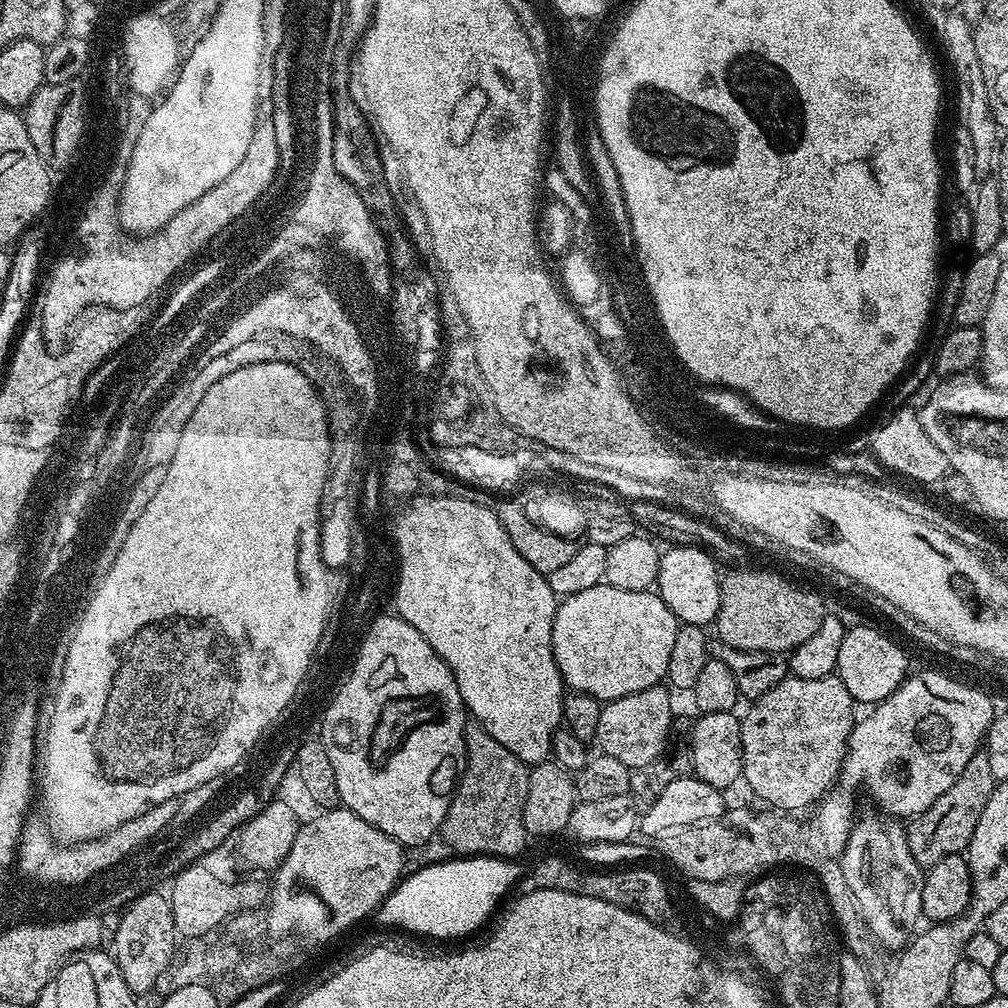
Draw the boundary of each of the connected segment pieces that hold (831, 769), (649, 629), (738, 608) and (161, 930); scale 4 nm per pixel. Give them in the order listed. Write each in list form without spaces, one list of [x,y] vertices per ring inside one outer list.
[[[835,674],[827,676],[826,678],[798,678],[797,676],[789,675],[782,682],[778,682],[778,686],[766,690],[766,694],[762,694],[755,700],[750,714],[746,715],[746,718],[740,722],[740,733],[742,734],[742,762],[744,763],[743,783],[748,783],[749,790],[752,791],[758,799],[765,800],[765,805],[772,805],[778,808],[781,813],[799,813],[801,810],[811,809],[817,802],[823,801],[833,785],[837,783],[838,777],[842,771],[844,749],[848,747],[848,736],[852,733],[852,726],[854,723],[852,708],[854,709],[854,701],[850,694],[850,690],[846,690],[846,686],[840,681],[840,677]]]
[[[607,582],[598,586],[590,586],[590,590],[581,590],[578,594],[570,594],[563,597],[557,603],[554,614],[554,626],[552,627],[552,653],[554,662],[558,666],[560,676],[564,679],[565,689],[572,692],[581,692],[583,696],[593,696],[595,700],[607,702],[617,700],[626,694],[634,694],[638,690],[655,688],[666,677],[669,665],[670,650],[673,649],[675,634],[678,629],[678,621],[674,613],[662,602],[662,598],[655,591],[639,592],[638,590],[618,590],[618,586],[610,586]]]
[[[763,567],[736,568],[733,572],[724,572],[720,582],[720,605],[714,621],[714,629],[719,643],[729,644],[743,652],[778,652],[791,653],[802,642],[813,637],[824,617],[820,615],[820,602],[815,596],[806,593],[804,586],[792,584],[789,577],[778,578],[778,574],[770,574]]]
[[[158,890],[145,892],[132,901],[123,911],[124,916],[114,934],[113,953],[122,970],[123,981],[136,996],[154,990],[156,979],[176,954],[174,942],[178,940],[178,933],[174,926],[171,899],[165,893],[162,895],[159,892]]]

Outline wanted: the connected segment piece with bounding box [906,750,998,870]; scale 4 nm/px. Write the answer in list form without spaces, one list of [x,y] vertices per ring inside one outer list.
[[[978,751],[966,762],[966,770],[946,794],[938,797],[921,816],[911,817],[906,828],[908,845],[921,868],[930,869],[942,862],[944,856],[958,856],[967,849],[970,838],[974,838],[974,826],[978,826],[978,818],[982,818],[982,810],[986,810],[986,802],[997,783],[986,754]]]

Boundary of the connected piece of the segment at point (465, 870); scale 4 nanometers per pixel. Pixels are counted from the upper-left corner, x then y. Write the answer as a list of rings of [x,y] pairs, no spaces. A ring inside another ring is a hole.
[[[474,856],[465,859],[451,859],[444,863],[434,863],[421,867],[421,872],[416,872],[412,877],[401,879],[400,883],[392,889],[387,898],[385,898],[379,909],[378,917],[384,924],[393,924],[393,929],[406,930],[409,928],[412,932],[417,932],[420,936],[437,936],[440,940],[452,940],[455,936],[458,938],[468,938],[475,928],[480,928],[484,924],[484,919],[488,915],[497,911],[496,903],[504,896],[504,891],[508,887],[515,885],[518,880],[518,873],[511,859],[493,858],[490,856]]]

